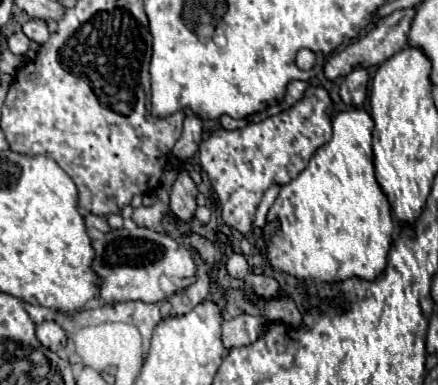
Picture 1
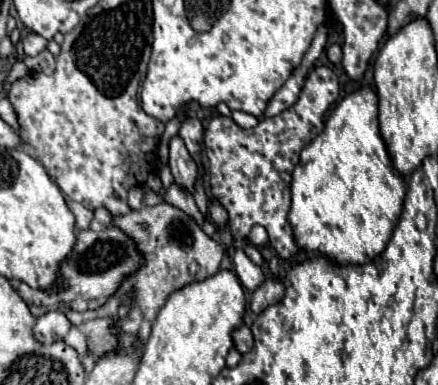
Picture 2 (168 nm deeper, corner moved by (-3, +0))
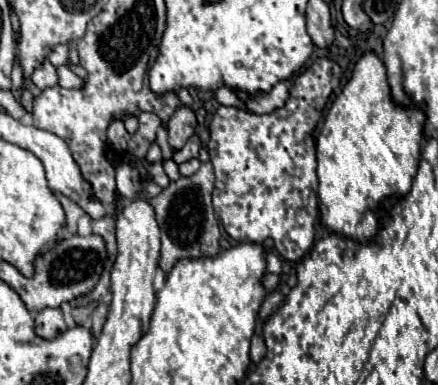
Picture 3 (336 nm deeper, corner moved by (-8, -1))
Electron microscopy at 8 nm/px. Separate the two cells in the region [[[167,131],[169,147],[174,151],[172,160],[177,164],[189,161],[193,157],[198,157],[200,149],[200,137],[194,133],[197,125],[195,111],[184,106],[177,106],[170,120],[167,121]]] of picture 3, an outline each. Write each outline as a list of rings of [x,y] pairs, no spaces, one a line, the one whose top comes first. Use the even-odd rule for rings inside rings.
[[[177,106],[176,112],[173,112],[170,120],[167,121],[167,131],[169,147],[175,152],[180,151],[188,139],[194,135],[194,129],[197,125],[195,111],[184,106]]]
[[[197,134],[192,135],[188,142],[184,144],[184,147],[180,148],[180,151],[175,151],[172,160],[177,164],[182,164],[185,161],[189,161],[193,157],[198,157],[200,149],[202,148],[202,143],[200,143],[200,137]]]

